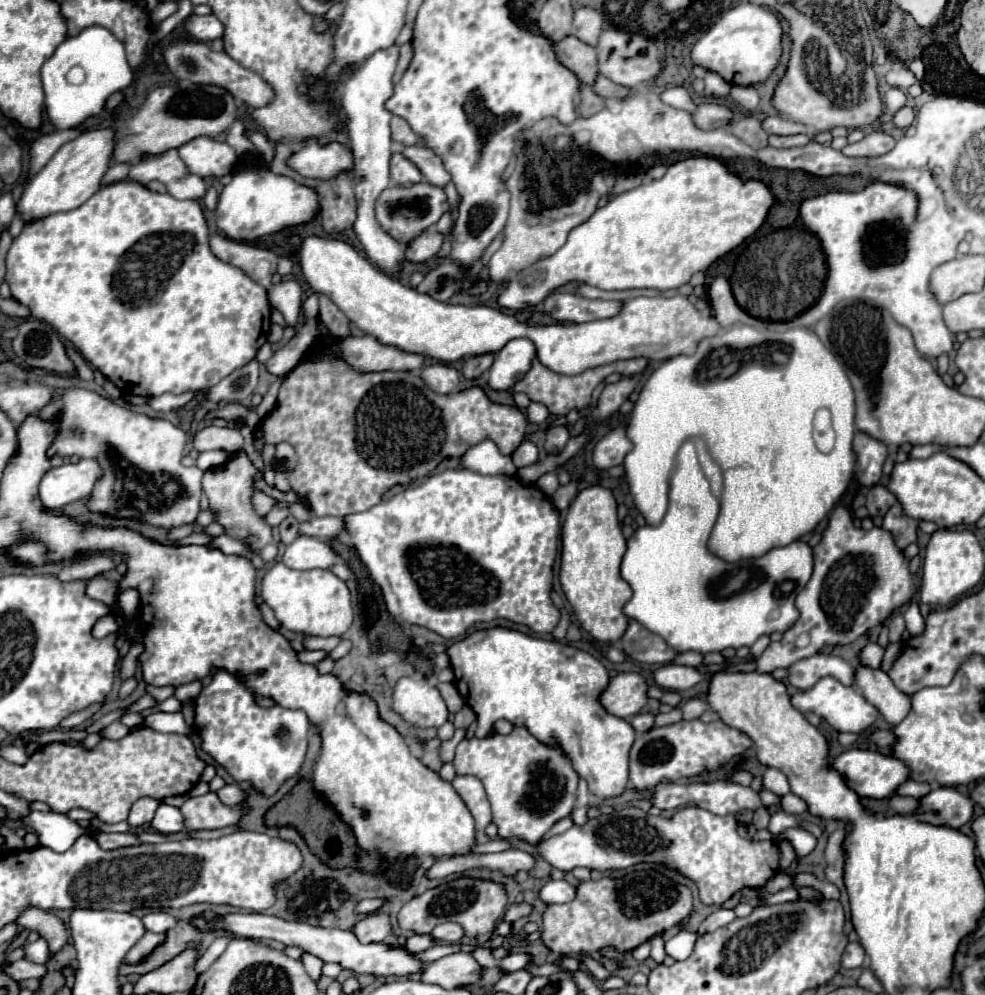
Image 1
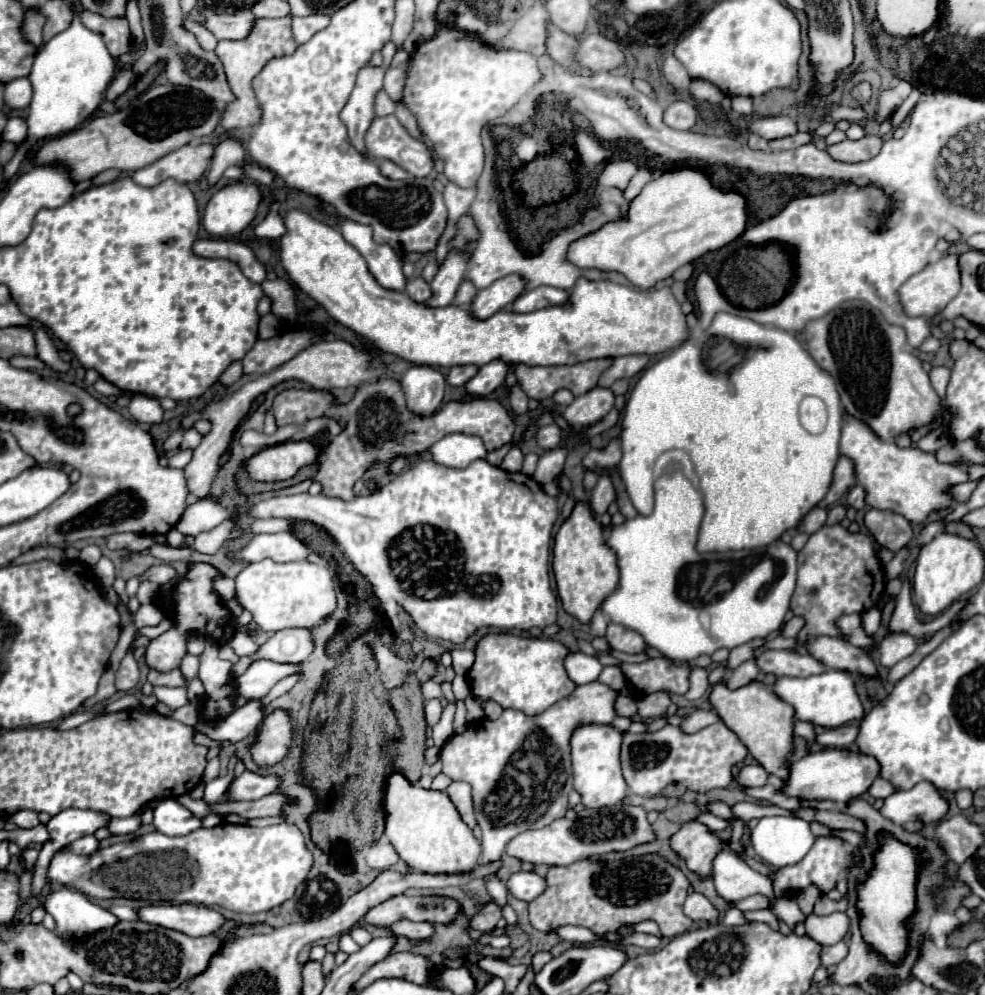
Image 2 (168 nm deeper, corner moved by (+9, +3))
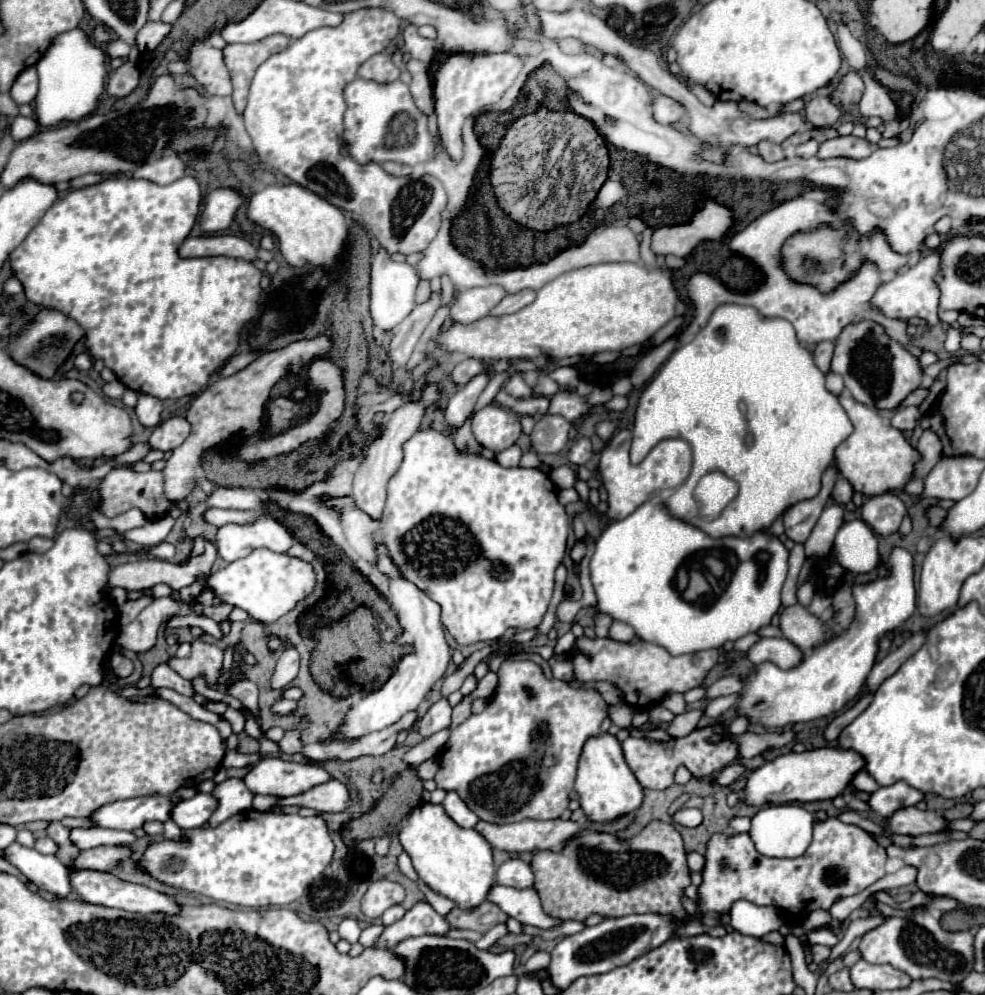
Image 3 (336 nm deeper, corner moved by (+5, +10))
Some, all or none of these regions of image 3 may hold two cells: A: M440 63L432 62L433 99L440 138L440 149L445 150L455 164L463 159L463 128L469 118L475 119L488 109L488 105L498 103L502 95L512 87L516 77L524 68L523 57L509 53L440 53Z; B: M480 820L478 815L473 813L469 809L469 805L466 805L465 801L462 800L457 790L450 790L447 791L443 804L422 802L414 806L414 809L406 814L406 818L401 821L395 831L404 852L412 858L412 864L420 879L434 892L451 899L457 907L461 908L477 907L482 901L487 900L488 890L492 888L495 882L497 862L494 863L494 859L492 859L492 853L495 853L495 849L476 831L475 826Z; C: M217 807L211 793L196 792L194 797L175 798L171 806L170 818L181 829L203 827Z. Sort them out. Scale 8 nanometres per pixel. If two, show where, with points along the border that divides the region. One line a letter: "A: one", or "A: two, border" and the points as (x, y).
A: one
B: two, border (443, 804), (443, 809), (459, 824), (464, 827), (474, 828)
C: one

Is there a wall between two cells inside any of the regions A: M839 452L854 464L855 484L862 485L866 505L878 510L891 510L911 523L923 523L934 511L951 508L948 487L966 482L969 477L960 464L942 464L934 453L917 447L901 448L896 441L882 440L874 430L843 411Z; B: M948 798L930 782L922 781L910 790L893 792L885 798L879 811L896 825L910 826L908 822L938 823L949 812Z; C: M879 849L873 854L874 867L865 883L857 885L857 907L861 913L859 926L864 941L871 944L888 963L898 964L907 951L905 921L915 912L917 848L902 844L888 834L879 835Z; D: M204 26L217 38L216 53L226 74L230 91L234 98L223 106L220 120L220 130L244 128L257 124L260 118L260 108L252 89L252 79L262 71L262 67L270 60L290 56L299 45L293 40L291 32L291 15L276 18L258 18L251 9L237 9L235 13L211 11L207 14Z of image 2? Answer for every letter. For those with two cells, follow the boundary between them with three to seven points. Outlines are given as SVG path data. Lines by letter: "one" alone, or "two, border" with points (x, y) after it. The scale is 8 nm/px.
A: one
B: one
C: one
D: two, border (258, 18), (254, 22), (254, 27), (243, 39), (221, 39), (218, 41)

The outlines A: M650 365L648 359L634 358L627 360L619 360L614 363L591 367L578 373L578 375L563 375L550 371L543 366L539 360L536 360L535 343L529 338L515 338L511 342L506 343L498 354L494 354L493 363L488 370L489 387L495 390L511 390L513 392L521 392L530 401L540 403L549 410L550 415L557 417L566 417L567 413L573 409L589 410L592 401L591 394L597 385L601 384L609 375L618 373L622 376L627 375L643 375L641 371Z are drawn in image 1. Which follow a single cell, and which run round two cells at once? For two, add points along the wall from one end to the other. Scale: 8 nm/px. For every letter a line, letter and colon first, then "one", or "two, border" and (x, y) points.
A: two, border (536, 360), (525, 374), (512, 388)

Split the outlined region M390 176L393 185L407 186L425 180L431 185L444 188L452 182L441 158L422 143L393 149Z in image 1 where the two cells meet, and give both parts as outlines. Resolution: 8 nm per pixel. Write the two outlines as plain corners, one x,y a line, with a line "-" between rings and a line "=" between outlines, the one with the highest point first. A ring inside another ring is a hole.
424,144
410,145
409,147
401,148
401,150
403,156
412,161
419,171
423,173
425,182
442,188
452,182
452,177
449,171
445,170
441,158
=
401,148
393,149
390,160
390,176
393,185
407,186
424,181
423,173
412,161
403,156

